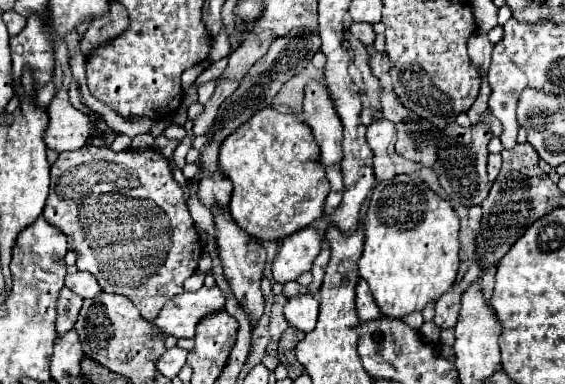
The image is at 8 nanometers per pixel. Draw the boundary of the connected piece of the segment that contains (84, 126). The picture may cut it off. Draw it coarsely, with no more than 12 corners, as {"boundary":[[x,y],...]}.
{"boundary":[[67,46],[57,50],[57,94],[47,108],[45,144],[55,152],[83,148],[93,128],[67,96]]}

